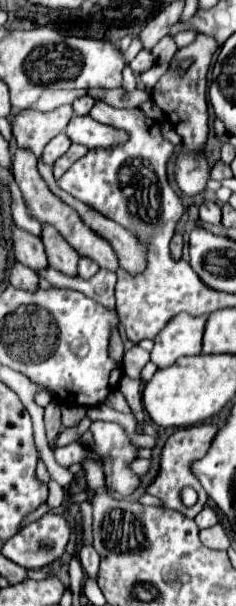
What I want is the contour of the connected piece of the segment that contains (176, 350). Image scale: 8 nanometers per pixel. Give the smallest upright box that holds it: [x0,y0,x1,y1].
[150,315,206,367]

